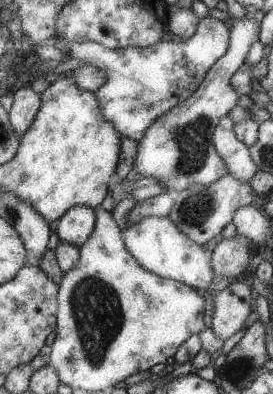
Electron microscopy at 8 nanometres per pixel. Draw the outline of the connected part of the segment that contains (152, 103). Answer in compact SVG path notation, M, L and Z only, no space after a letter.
M206 16L199 20L196 34L192 38L184 39L183 42L177 44L173 41L159 40L147 47L129 46L123 49L109 49L100 43L84 41L74 43L72 48L68 49L68 52L70 58L78 58L86 65L94 65L102 72L107 72L107 81L95 91L99 109L103 117L117 128L122 137L131 138L138 143L141 138L144 138L145 132L156 118L186 100L202 84L209 66L212 66L216 60L224 56L228 47L228 26L220 19Z

